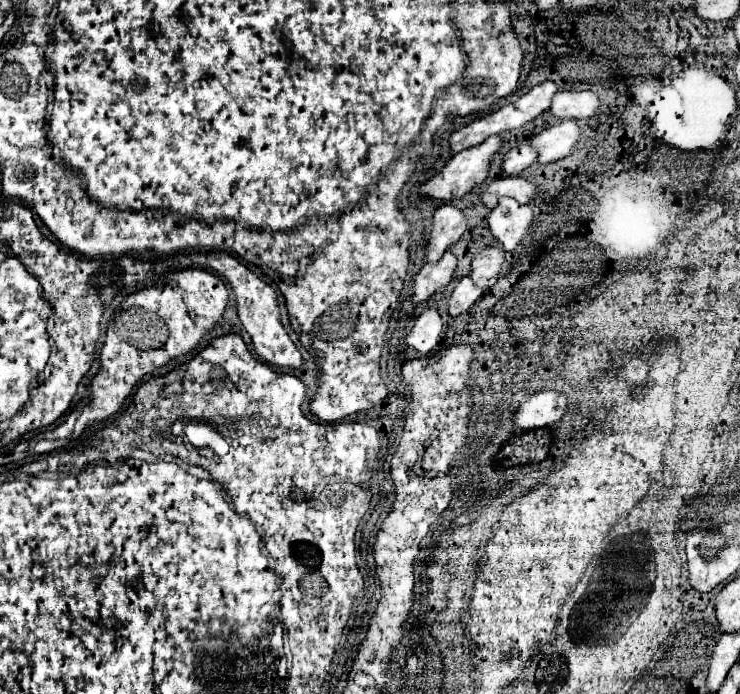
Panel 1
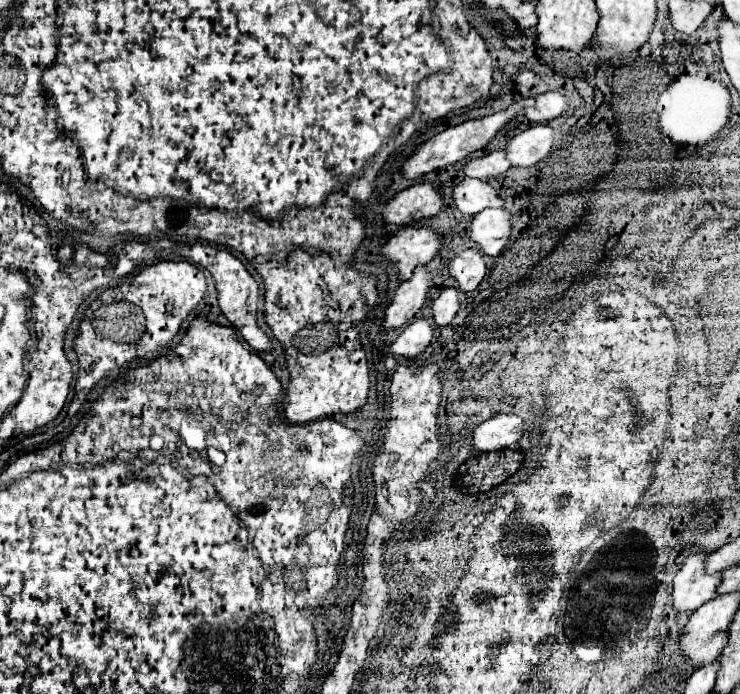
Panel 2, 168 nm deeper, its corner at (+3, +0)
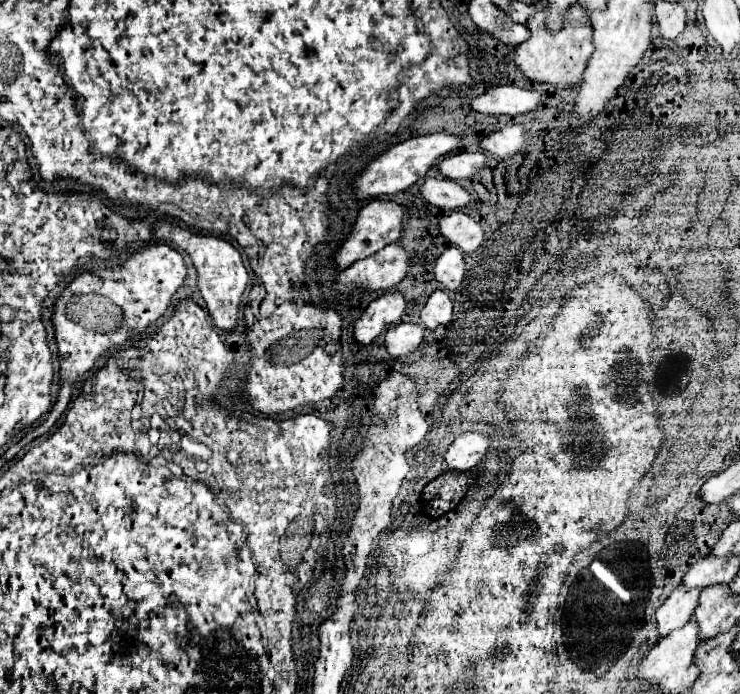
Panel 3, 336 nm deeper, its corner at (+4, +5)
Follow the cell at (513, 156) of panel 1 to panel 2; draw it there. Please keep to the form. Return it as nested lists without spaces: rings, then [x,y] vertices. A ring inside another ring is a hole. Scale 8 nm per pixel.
[[[494,150],[490,154],[486,154],[484,158],[478,160],[468,160],[464,172],[470,178],[480,178],[480,180],[488,180],[492,176],[500,176],[504,172],[510,170],[510,160],[506,158],[506,150]]]

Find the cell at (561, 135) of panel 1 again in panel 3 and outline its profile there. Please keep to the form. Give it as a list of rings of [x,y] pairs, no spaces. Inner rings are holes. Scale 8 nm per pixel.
[[[521,125],[503,127],[495,133],[491,131],[481,139],[479,147],[501,159],[509,159],[511,155],[517,155],[517,151],[525,149],[525,131]]]

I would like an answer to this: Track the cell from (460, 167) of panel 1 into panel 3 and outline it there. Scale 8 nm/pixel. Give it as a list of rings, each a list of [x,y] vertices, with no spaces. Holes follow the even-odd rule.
[[[375,199],[367,205],[361,207],[357,221],[353,223],[347,239],[341,243],[341,247],[333,253],[333,265],[335,269],[343,271],[349,265],[353,265],[359,259],[365,259],[373,253],[377,253],[379,249],[383,249],[389,243],[395,243],[401,237],[401,229],[403,229],[403,215],[405,215],[405,207],[395,203],[395,201],[383,201],[383,199]]]

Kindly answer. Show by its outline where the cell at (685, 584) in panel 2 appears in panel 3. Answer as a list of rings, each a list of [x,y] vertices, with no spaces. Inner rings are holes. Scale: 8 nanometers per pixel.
[[[681,585],[671,593],[671,597],[655,613],[659,639],[667,637],[671,631],[683,627],[691,619],[693,611],[697,607],[697,599],[699,599],[697,589],[681,591]]]

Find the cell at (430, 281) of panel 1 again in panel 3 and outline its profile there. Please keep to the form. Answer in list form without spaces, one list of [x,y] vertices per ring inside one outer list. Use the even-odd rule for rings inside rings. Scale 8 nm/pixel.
[[[389,291],[371,301],[363,315],[355,321],[355,343],[369,345],[385,327],[399,323],[403,311],[405,299],[399,291]]]

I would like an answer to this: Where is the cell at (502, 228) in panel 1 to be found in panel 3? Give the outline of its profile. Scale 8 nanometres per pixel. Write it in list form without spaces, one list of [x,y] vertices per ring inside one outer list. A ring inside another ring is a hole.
[[[453,211],[439,219],[439,233],[463,253],[471,253],[483,245],[481,223],[461,211]]]

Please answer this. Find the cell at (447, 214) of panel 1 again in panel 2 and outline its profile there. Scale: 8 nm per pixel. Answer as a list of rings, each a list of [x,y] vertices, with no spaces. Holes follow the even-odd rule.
[[[406,226],[382,248],[398,264],[400,276],[408,280],[418,264],[428,264],[440,250],[440,236],[430,226]]]

